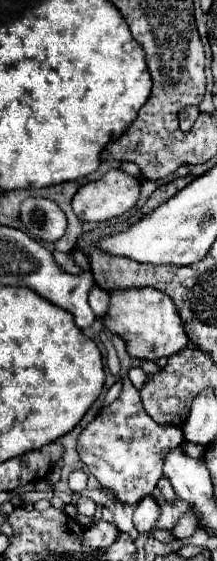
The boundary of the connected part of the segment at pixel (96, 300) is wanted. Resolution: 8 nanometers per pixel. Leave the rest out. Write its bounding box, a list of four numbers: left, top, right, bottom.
[88,285,110,317]

